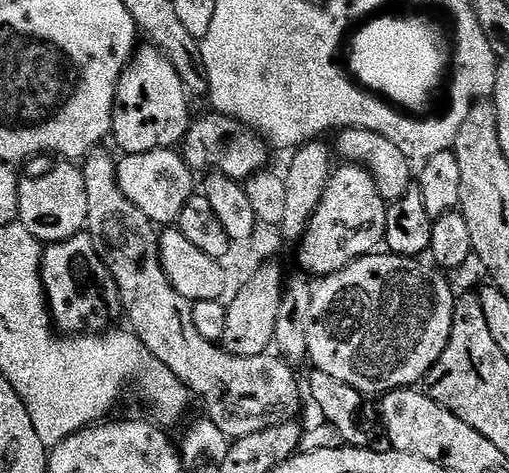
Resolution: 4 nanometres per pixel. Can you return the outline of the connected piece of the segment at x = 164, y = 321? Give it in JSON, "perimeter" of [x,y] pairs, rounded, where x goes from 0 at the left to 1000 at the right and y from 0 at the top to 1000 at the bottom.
{"perimeter":[[[206,311],[181,315],[163,340],[171,429],[175,431],[171,499],[191,524],[191,535],[206,554],[206,562],[222,577],[226,598],[238,617],[238,643],[250,670],[253,662],[255,683],[251,685],[277,715],[287,740],[310,755],[367,816],[373,833],[387,837],[389,831],[403,846],[403,865],[411,871],[405,873],[409,888],[418,890],[422,903],[430,903],[430,911],[438,911],[442,924],[464,928],[521,907],[521,772],[546,772],[554,757],[544,751],[468,755],[444,744],[432,727],[417,729],[395,706],[395,696],[387,689],[385,674],[379,672],[381,647],[360,624],[352,624],[322,573],[310,478],[236,400],[230,357],[232,342],[206,317]]]}

